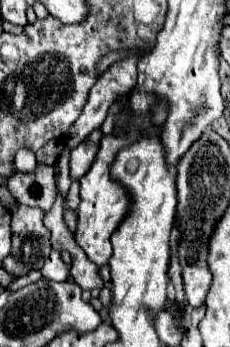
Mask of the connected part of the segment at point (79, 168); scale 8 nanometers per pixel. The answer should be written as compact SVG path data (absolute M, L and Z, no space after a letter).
M94 130L84 142L80 142L72 150L72 156L70 156L70 178L72 180L80 180L88 172L88 168L92 166L94 156L100 146L100 138L102 138L102 132Z

